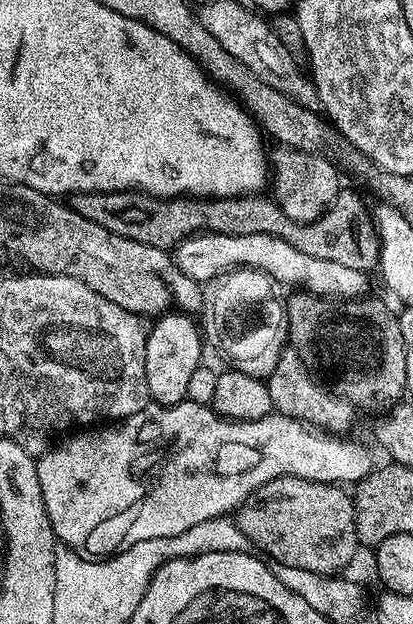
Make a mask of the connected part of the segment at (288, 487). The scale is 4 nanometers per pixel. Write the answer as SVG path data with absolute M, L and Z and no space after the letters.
M275 478L255 492L235 511L236 527L246 536L261 555L290 564L290 568L306 568L306 572L336 576L352 562L358 551L355 532L355 504L353 495L343 485L331 482L311 482L305 478Z

